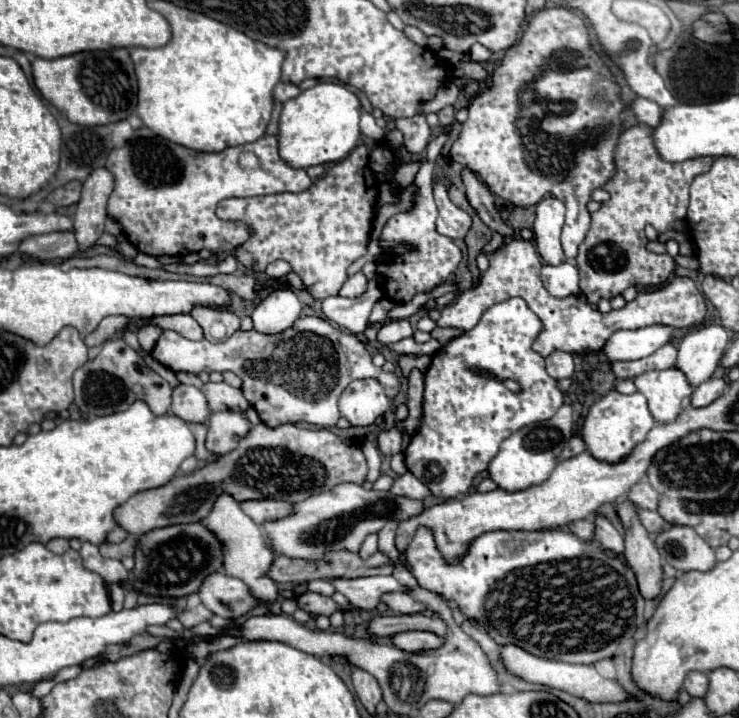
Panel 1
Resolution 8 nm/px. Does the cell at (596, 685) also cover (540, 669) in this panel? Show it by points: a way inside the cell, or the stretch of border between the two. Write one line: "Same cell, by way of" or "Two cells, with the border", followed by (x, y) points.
Same cell, by way of (568, 680)

